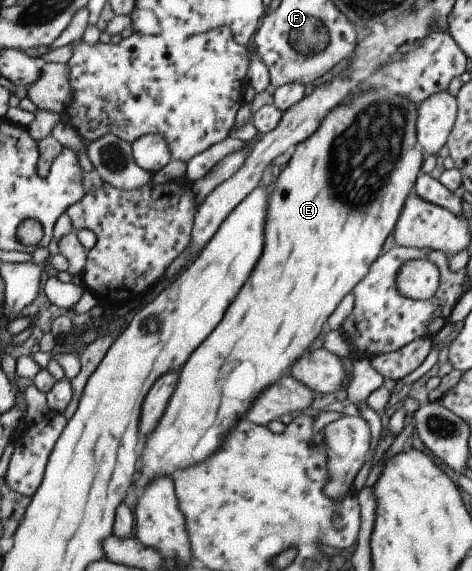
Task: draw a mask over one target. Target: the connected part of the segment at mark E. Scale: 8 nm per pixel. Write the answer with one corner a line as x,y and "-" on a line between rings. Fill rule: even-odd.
366,90
364,94
356,94
352,96
348,102
338,103
328,114
320,121
316,130
312,132
307,139
301,140
294,147
294,152
290,159
280,171
274,182
270,185
267,192
266,212
264,220
264,248
262,254
258,258
258,262
254,264
248,280
240,286
240,292
234,296
234,300
228,304
222,320
218,322
218,326
198,344
198,348
188,356
188,360
184,362
184,366
180,368
180,376
176,382
176,388
166,404
166,412
162,414
158,426
154,428
154,432
146,438
144,444
144,454
142,454
142,474
141,484
156,478
156,476
164,476
170,474
176,468
186,468
192,466
200,460
204,460
206,456
210,456
218,446
222,436
228,432
228,428
234,424
234,420
238,420
246,408
250,406
250,402
254,400
256,394
260,394
268,384
276,382
282,374
286,374
288,366
306,352
306,348
310,346
310,342
318,336
326,316
336,308
336,304
346,292
350,293
356,283
367,273
371,262
380,254
380,247
384,239
394,228
396,219
401,211
405,198
409,195
417,174
420,172
420,164
424,159
423,150
420,143
416,140
415,120
417,115
417,104
408,100
405,96
388,94
383,90

